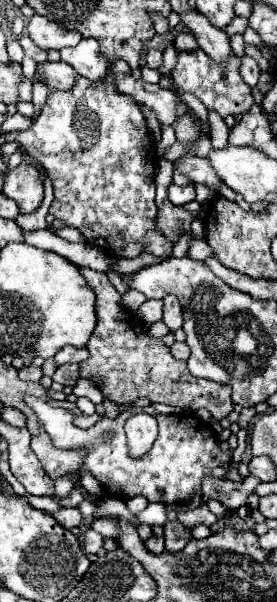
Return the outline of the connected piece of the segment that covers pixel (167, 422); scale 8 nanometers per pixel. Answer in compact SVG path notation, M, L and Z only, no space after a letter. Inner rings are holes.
M26 396L26 402L34 408L38 414L40 424L44 430L50 434L52 442L58 448L88 448L88 456L82 464L82 470L90 470L94 478L102 484L102 488L108 492L108 496L118 498L118 500L128 500L132 496L146 496L148 502L164 502L164 504L178 504L190 498L190 494L200 488L202 478L210 474L210 468L222 466L228 462L230 452L222 452L218 438L210 424L200 422L192 416L164 416L156 414L152 406L148 406L146 414L152 414L158 420L158 438L152 446L152 450L142 456L140 460L132 460L128 456L128 446L126 446L126 434L124 434L124 422L138 414L140 408L126 408L116 420L102 418L96 426L90 430L80 430L72 424L72 414L64 408L52 408L48 402L40 398ZM104 432L112 432L112 438L108 442L102 440Z

